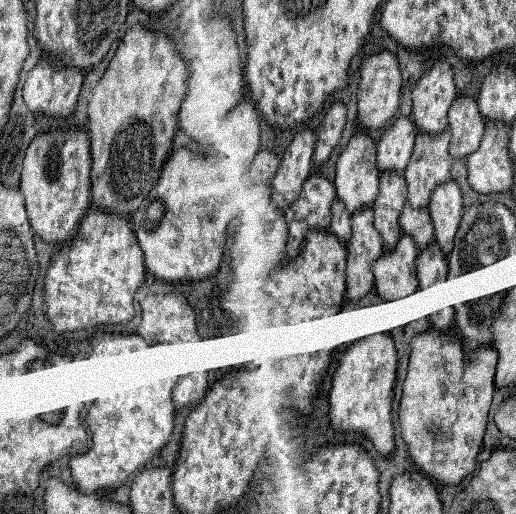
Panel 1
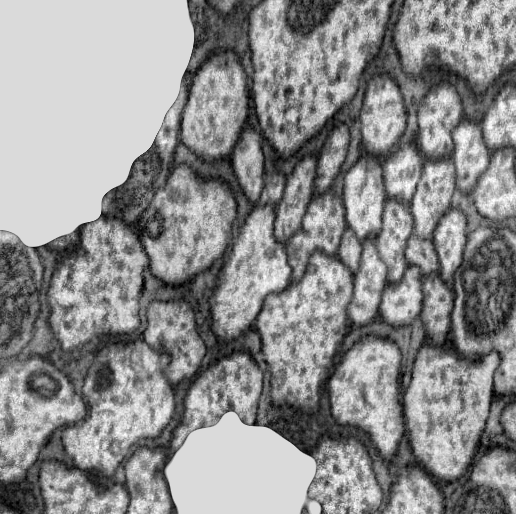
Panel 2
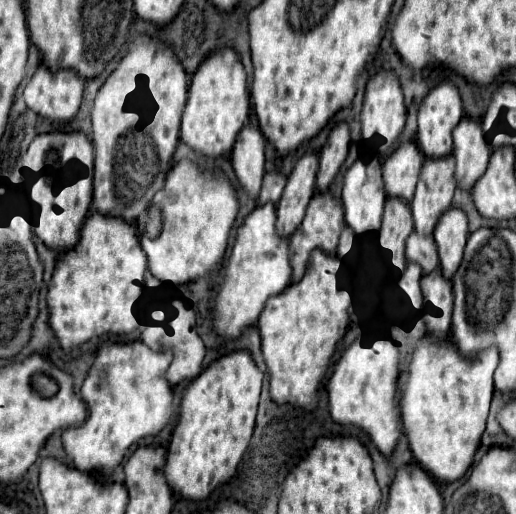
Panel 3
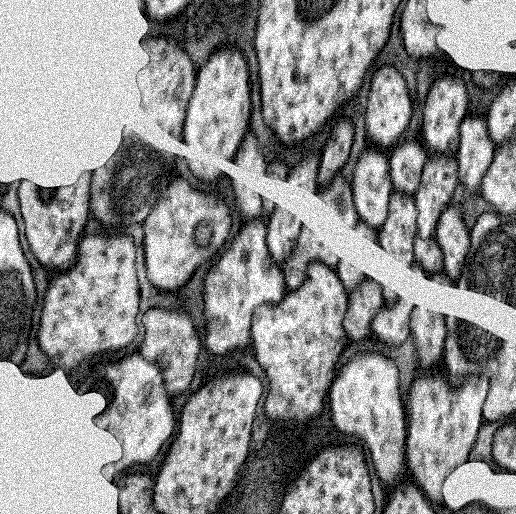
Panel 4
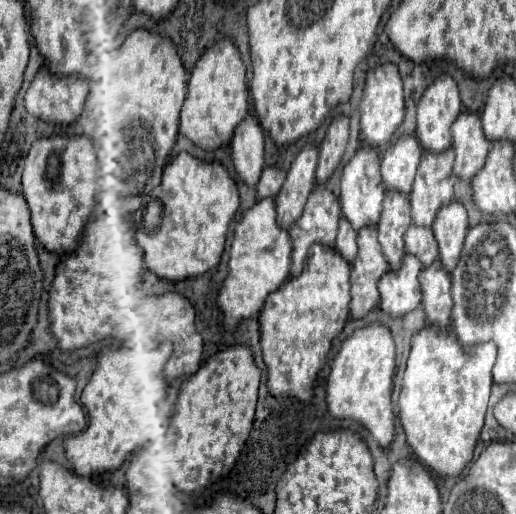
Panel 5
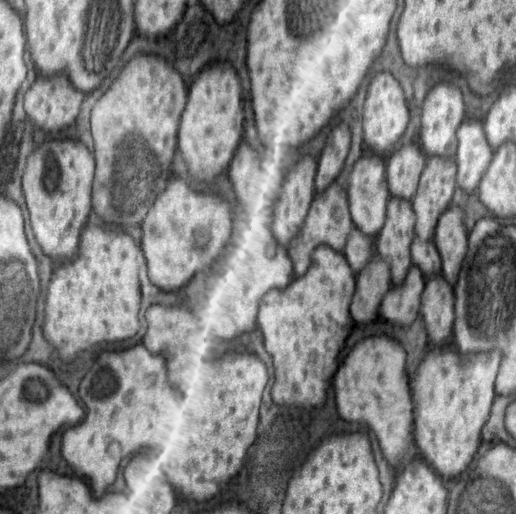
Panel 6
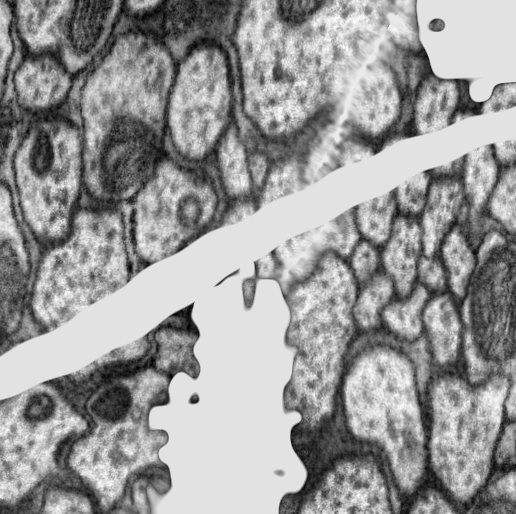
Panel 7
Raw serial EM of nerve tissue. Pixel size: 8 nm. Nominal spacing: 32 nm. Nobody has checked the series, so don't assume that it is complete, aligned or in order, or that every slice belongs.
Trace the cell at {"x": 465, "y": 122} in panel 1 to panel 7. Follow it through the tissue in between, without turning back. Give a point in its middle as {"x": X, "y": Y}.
{"x": 481, "y": 172}

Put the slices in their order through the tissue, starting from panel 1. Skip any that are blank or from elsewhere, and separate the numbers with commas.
1, 5, 3, 2, 6, 4, 7

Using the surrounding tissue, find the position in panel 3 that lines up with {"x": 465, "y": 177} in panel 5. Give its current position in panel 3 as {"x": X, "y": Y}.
{"x": 466, "y": 182}

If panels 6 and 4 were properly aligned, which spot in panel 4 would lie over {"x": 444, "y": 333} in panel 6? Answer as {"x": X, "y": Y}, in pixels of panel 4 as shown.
{"x": 435, "y": 352}

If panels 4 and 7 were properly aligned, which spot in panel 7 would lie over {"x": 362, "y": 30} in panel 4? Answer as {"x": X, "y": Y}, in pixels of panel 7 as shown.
{"x": 347, "y": 33}

